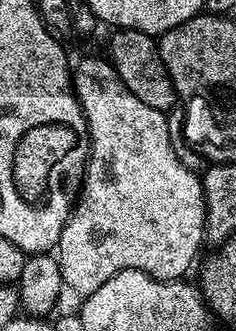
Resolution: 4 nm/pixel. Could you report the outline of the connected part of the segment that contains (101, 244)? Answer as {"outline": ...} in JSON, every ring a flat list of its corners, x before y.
{"outline":[[88,56,80,65,71,69,72,91,76,93,76,101,80,103,82,114,86,118,88,127,88,163,85,164,82,173,82,183,80,188,80,205,73,207,68,213,68,221,62,226,60,241,56,244,54,255,60,263,60,273,64,279,64,288,67,291,77,292,80,298,94,294,102,282,106,282,115,272,121,272,127,268,142,270,150,274,156,280,178,280,187,277,188,267,196,260,196,255,200,252,200,242,205,239,206,225,204,223,204,186,201,177,191,168,187,168,178,158,170,142,168,133,167,115,154,106,146,106,142,98,135,96,131,90,118,78,118,74,112,69,111,63,107,59,99,60,96,56]]}

